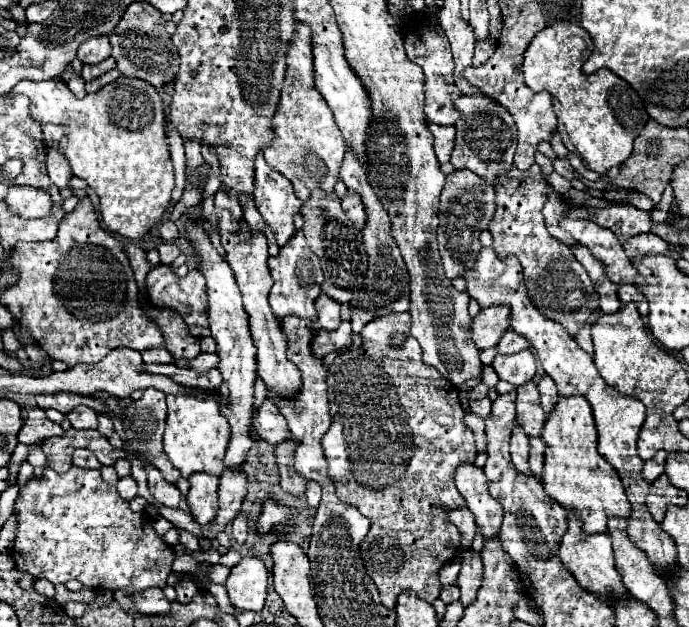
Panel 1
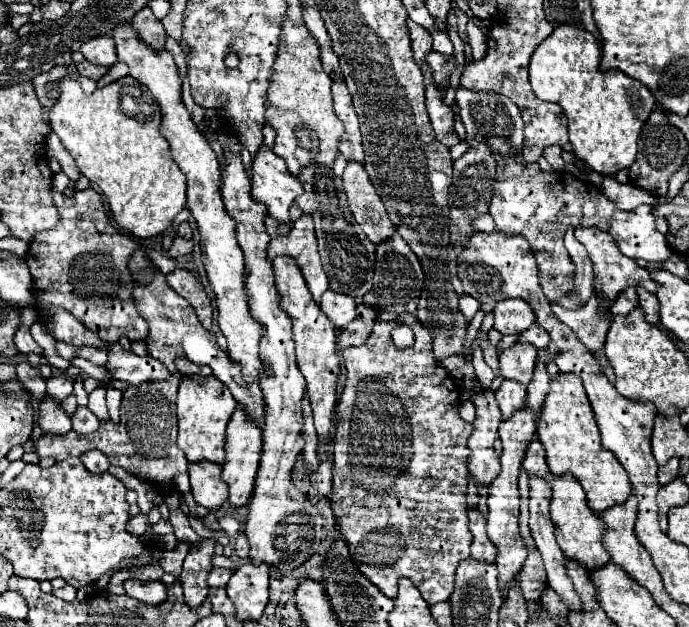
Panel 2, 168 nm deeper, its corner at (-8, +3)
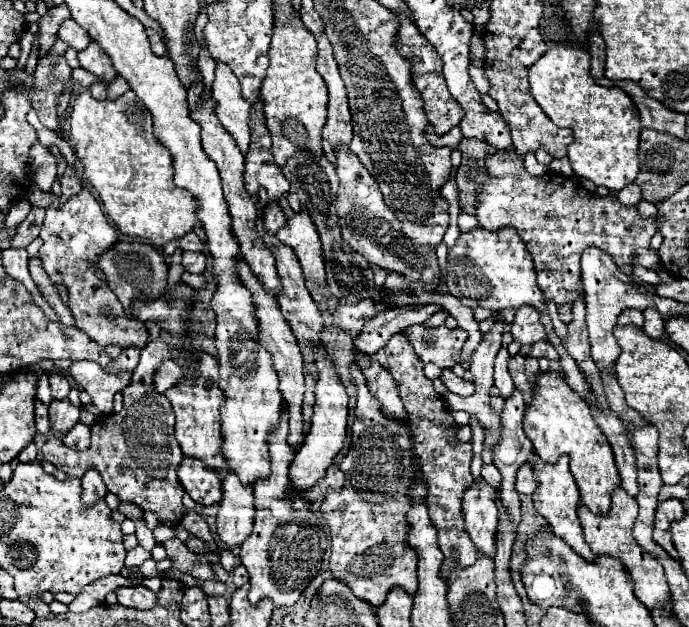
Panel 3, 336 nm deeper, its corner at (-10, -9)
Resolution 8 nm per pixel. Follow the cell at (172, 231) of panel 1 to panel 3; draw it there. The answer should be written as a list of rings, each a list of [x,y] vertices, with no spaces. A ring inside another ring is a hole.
[[[190,232],[188,236],[184,236],[182,240],[180,240],[180,248],[182,250],[204,250],[204,242],[194,234],[194,232]]]

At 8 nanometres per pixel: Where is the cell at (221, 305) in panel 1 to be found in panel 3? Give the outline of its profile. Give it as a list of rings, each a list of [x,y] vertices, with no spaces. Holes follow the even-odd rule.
[[[228,472],[224,480],[224,496],[218,506],[216,516],[216,534],[226,550],[240,546],[250,534],[254,524],[254,498],[252,488],[236,480],[236,474]]]

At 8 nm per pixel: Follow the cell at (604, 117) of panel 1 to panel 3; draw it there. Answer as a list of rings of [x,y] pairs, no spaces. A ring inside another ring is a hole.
[[[556,44],[552,46],[532,68],[530,68],[530,90],[540,108],[548,118],[560,126],[574,132],[574,140],[568,146],[568,160],[576,176],[592,180],[596,186],[606,186],[610,192],[618,192],[632,184],[638,174],[638,136],[640,136],[640,116],[632,100],[618,88],[604,88],[590,76],[590,54],[582,48],[570,48]]]

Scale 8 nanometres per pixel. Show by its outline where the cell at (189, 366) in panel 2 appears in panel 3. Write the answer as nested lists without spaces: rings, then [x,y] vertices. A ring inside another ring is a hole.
[[[164,360],[164,364],[160,364],[160,368],[154,372],[154,388],[156,392],[164,394],[168,388],[172,388],[178,380],[192,376],[188,370],[182,370],[174,360]]]

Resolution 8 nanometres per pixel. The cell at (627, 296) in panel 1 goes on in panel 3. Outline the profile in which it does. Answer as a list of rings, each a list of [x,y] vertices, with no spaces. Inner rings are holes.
[[[648,308],[648,310],[644,310],[644,318],[646,318],[646,322],[644,322],[644,328],[642,328],[642,330],[644,330],[650,338],[660,340],[662,334],[664,334],[664,320],[662,320],[660,312],[658,312],[656,308]]]

